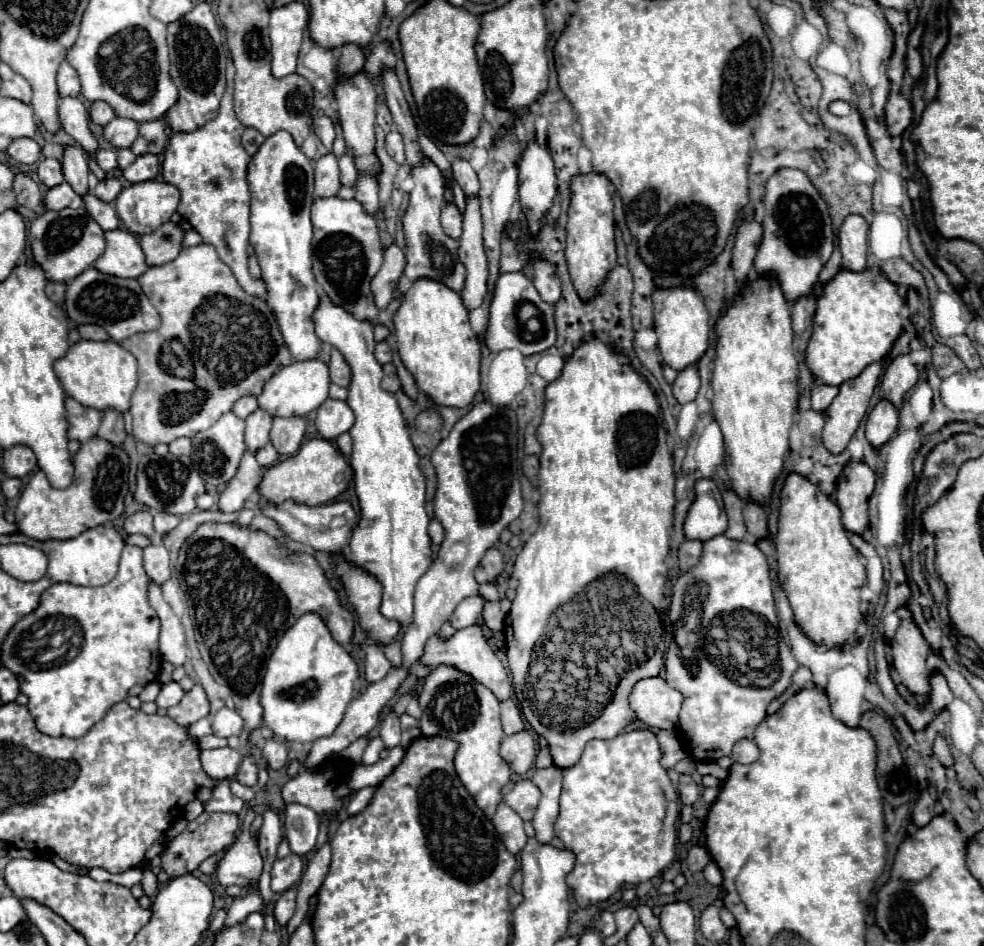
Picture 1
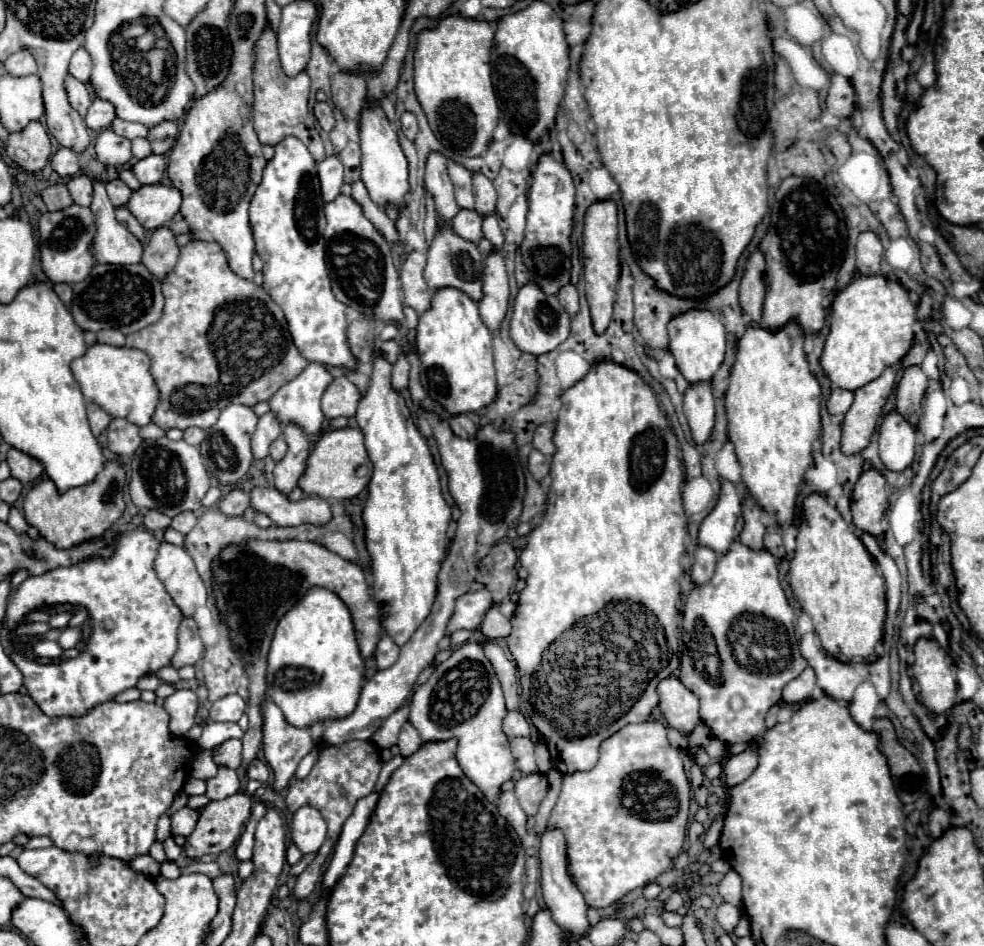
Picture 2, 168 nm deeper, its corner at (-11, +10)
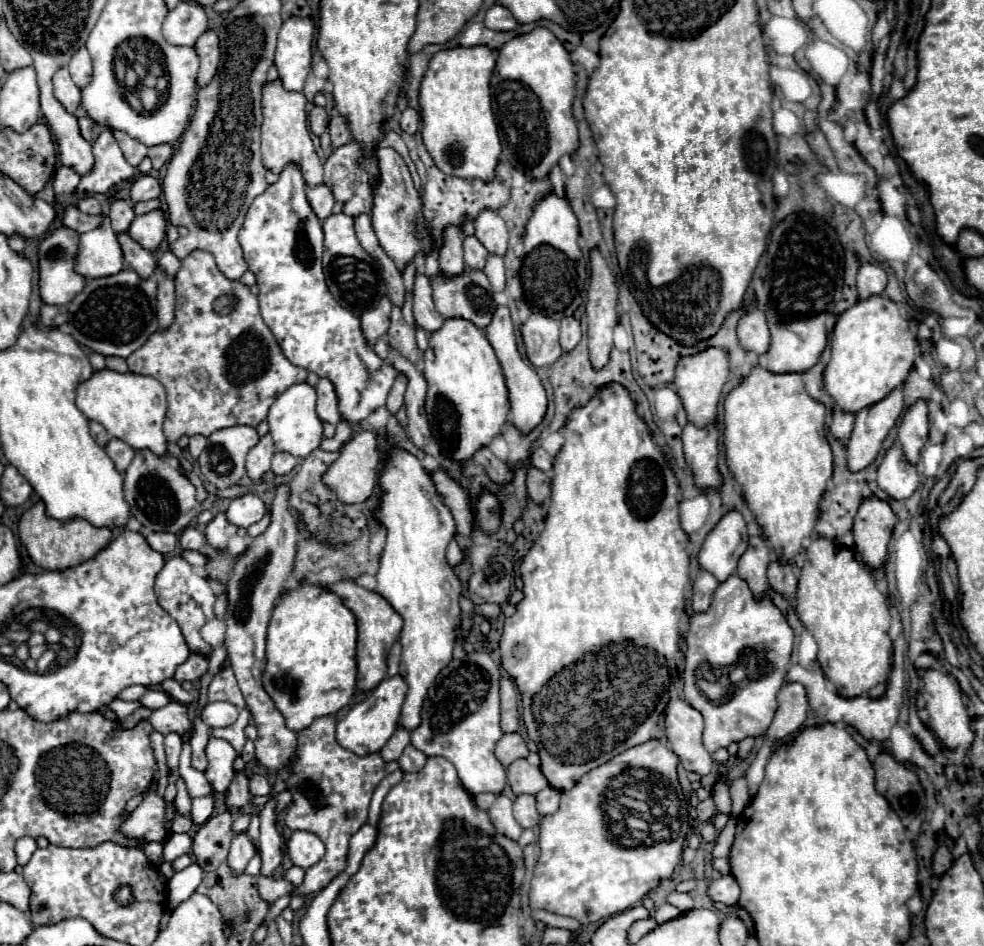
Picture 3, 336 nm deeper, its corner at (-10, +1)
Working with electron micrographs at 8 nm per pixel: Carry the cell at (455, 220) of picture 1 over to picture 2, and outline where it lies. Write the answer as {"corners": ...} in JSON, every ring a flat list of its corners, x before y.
{"corners":[[459,210,457,218,453,218,453,232,469,242,481,242,481,216,475,210]]}

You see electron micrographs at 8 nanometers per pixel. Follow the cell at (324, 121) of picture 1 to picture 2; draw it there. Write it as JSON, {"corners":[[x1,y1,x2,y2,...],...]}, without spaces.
{"corners":[[317,102,313,110,315,110,315,118,319,120,321,128,323,128,325,132,331,132,331,128,335,126,335,118,333,118,333,108,331,108,331,104,329,104,329,102]]}

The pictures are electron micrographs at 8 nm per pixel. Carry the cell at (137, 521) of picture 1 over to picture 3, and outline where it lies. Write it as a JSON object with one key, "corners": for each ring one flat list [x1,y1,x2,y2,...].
{"corners":[[160,531,160,533,150,533,150,535,146,535,146,541,148,541,148,545,150,545,154,551,166,555,166,553,172,553,172,551,176,549,178,537,176,537,174,533,162,533,162,531]]}

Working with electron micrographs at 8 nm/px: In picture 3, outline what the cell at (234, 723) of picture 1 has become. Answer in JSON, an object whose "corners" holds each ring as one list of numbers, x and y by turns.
{"corners":[[206,703,204,709,200,711,202,721,208,727,230,727,238,719,238,709,232,703]]}

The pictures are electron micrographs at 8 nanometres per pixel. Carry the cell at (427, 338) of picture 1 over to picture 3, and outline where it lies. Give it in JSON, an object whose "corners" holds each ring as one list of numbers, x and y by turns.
{"corners":[[444,319,444,325,430,333,422,363,428,383,426,413,430,429,446,457,466,463,474,451,488,445,508,421,510,405,502,367,484,331,472,327,466,319]]}

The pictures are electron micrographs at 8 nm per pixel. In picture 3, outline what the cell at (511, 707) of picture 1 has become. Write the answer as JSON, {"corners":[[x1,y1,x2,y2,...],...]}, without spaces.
{"corners":[[504,733,502,739,496,743,496,757,504,767,508,767,518,757,528,757,524,737,520,733]]}

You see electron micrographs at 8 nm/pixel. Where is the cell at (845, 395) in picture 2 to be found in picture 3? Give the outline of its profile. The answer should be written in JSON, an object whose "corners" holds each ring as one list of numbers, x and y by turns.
{"corners":[[834,409,834,421,832,421,832,425,830,425,830,433,832,433,836,439,840,439,840,441,848,439,850,433,852,433,852,425,854,425,854,415,852,415,852,413]]}

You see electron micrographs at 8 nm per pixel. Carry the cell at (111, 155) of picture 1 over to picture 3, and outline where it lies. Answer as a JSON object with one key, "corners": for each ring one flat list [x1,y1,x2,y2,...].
{"corners":[[102,131,94,141,94,167,82,177,78,193,106,193,110,187,132,179,132,175,134,167,124,159,112,131]]}

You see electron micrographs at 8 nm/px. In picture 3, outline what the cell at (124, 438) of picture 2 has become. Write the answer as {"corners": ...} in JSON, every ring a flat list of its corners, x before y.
{"corners":[[116,437,108,441,106,453,108,453,108,457,114,461,116,471,120,471,120,473,124,473,126,467,128,467,128,465,132,463,132,459,134,459,134,449,132,449,126,441,116,439]]}

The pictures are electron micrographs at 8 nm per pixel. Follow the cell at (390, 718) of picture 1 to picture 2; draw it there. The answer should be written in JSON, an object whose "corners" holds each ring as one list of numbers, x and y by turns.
{"corners":[[407,722,401,732,399,732,399,750,401,750,401,756,407,758,411,754,415,754,419,748,421,748,421,738,417,734,417,730,411,726,411,722]]}

